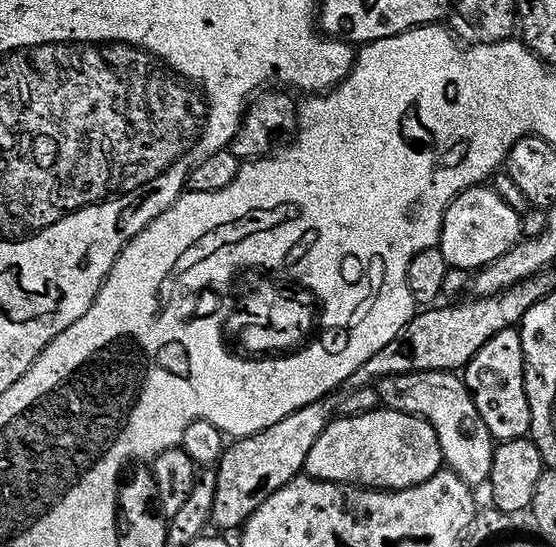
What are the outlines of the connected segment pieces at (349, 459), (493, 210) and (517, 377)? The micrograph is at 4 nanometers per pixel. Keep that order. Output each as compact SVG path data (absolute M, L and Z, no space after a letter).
M387 406L376 409L378 416L370 416L366 413L364 419L353 421L336 418L324 433L321 431L306 458L304 472L314 480L328 480L332 484L347 484L382 492L405 492L429 484L433 478L440 475L445 467L445 461L444 452L439 444L440 433L436 432L435 426L419 415L397 412Z
M477 186L462 193L445 214L439 249L453 269L476 274L505 259L519 240L519 214L488 186Z
M519 329L502 331L487 343L477 359L484 362L480 385L474 388L478 414L497 441L525 439L533 431L532 407L528 404L528 385L524 366L524 347Z

